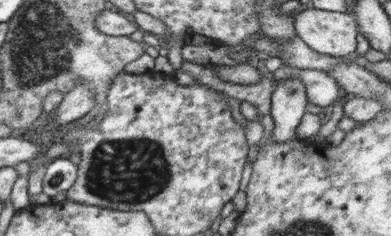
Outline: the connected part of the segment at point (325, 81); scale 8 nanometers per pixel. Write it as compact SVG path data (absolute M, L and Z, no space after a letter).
M281 66L271 73L274 80L300 79L306 87L307 101L320 107L326 107L337 99L344 97L342 87L329 74L317 69L298 69L290 66Z

